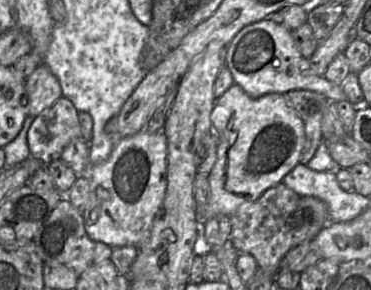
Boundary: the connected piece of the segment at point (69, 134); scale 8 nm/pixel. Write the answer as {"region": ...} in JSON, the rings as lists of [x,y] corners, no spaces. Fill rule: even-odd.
{"region":[[[63,96],[42,111],[28,130],[31,157],[44,166],[59,159],[71,141],[82,137],[78,113],[73,103]]]}

